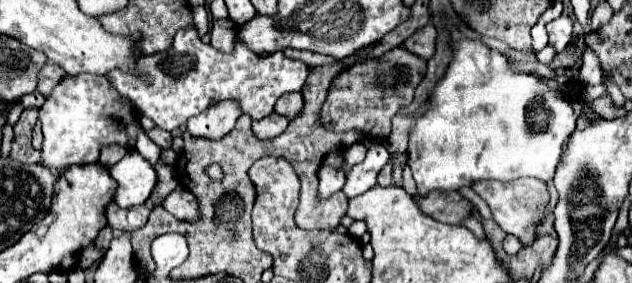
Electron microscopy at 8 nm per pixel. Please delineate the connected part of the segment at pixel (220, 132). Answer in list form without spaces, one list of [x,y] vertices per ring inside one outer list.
[[[234,102],[216,104],[210,112],[202,112],[202,116],[194,116],[188,120],[188,132],[194,138],[220,140],[224,138],[236,124],[242,110]]]

